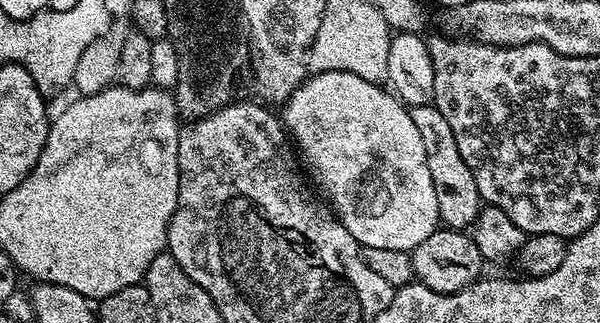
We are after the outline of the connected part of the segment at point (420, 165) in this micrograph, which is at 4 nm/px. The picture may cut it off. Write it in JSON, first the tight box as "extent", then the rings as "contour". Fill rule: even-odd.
{"extent":[283,72,441,253],"contour":[[[319,72],[310,75],[304,84],[300,84],[298,88],[291,94],[291,98],[285,101],[283,105],[283,124],[287,129],[288,135],[291,137],[292,143],[295,145],[296,151],[309,163],[309,168],[313,171],[315,179],[321,183],[320,191],[326,197],[333,196],[331,199],[332,207],[335,209],[335,215],[341,220],[343,226],[351,232],[351,237],[357,240],[358,245],[362,249],[378,248],[381,252],[405,252],[412,253],[415,246],[419,246],[419,242],[423,242],[423,238],[427,238],[432,232],[437,231],[441,215],[439,214],[439,203],[436,202],[435,185],[431,180],[430,167],[427,166],[427,155],[423,148],[423,140],[420,137],[419,129],[412,122],[412,114],[406,105],[397,99],[392,91],[386,90],[379,84],[372,84],[363,78],[359,78],[355,74],[347,74],[346,72]]]}

